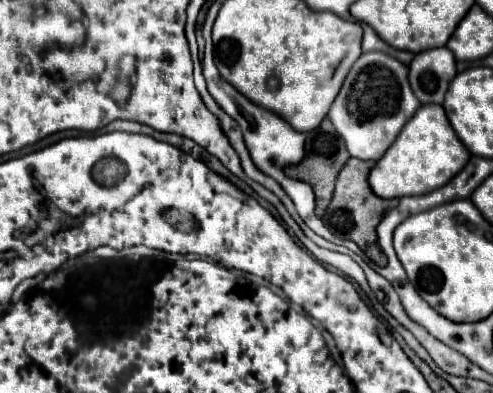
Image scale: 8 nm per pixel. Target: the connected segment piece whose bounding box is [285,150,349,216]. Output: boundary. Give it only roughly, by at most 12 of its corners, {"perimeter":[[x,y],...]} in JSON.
{"perimeter":[[349,152],[333,158],[311,154],[287,166],[289,178],[313,186],[315,214],[323,216],[335,190],[335,178]]}

